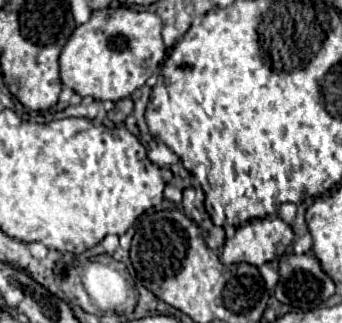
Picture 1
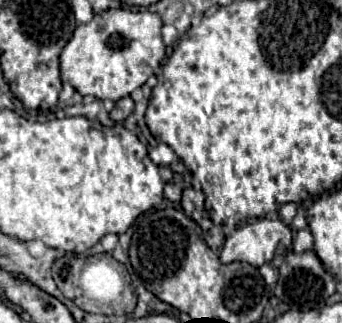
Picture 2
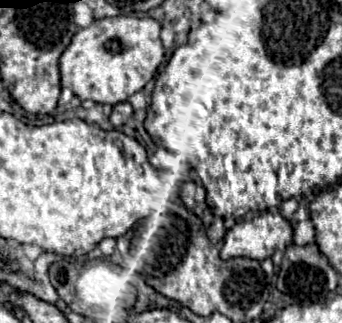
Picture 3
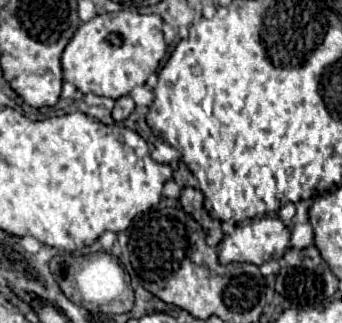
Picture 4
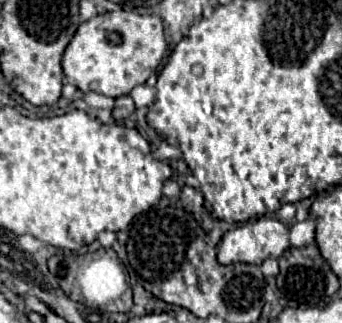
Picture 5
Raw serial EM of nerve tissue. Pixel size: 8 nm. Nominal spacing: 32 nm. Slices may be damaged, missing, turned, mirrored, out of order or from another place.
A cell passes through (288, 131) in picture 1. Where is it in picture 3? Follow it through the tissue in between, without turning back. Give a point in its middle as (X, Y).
(265, 97)

